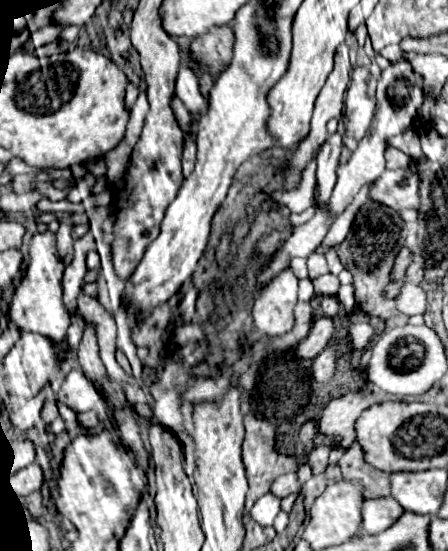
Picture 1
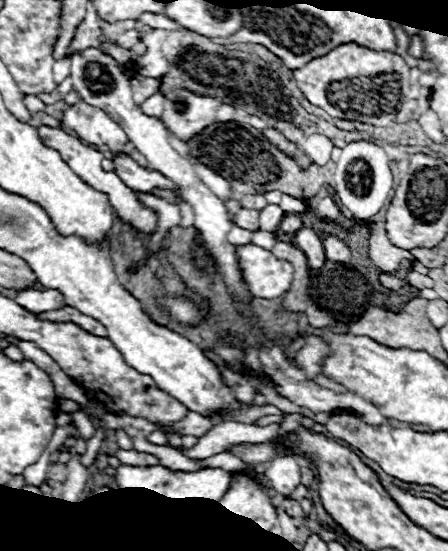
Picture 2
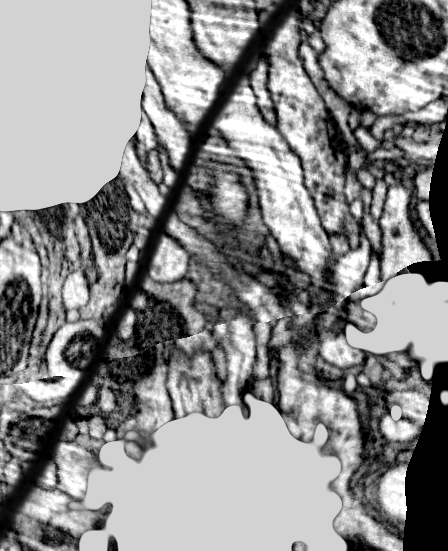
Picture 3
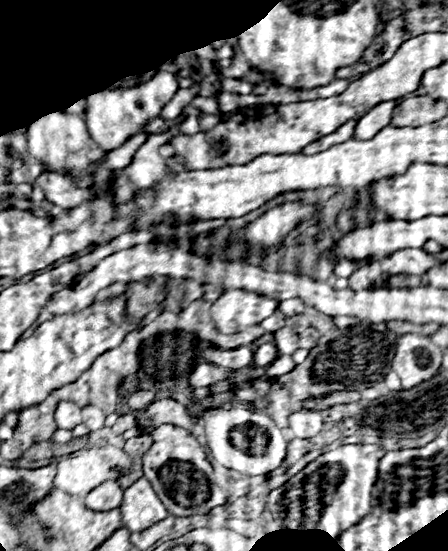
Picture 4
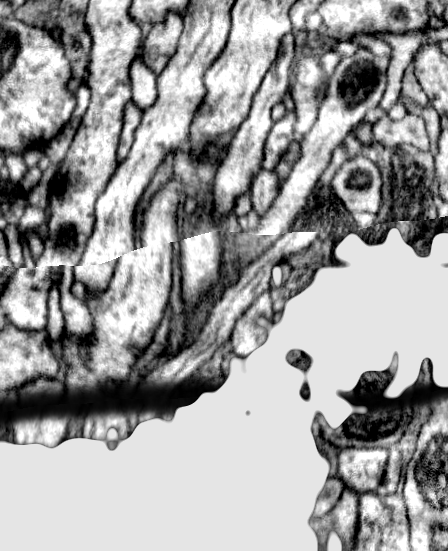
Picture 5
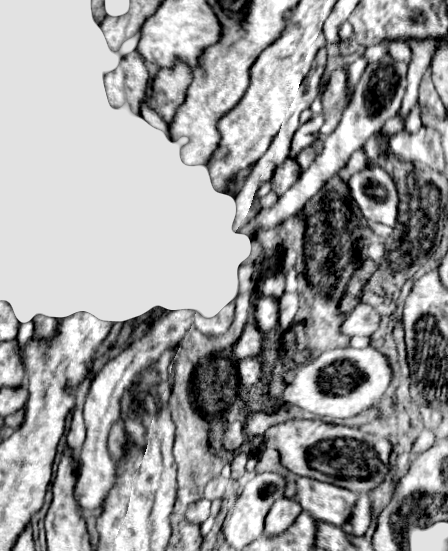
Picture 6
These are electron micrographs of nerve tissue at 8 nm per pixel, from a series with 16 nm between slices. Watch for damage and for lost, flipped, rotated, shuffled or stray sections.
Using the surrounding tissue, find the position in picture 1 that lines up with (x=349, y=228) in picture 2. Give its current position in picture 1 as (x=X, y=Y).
(x=352, y=366)

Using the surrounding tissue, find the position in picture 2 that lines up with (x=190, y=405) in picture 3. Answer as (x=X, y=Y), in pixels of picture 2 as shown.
(x=378, y=362)

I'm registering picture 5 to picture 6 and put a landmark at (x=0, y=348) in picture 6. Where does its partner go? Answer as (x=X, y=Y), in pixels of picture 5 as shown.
(x=31, y=338)

